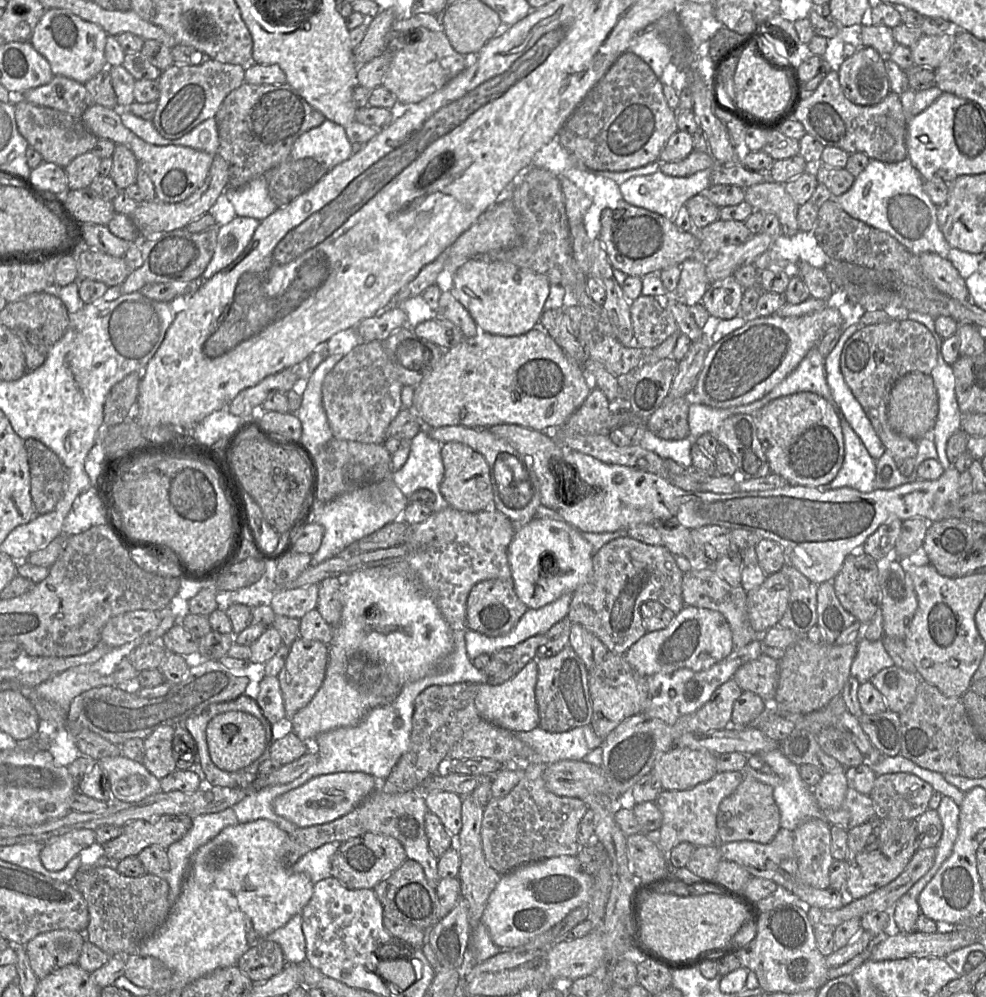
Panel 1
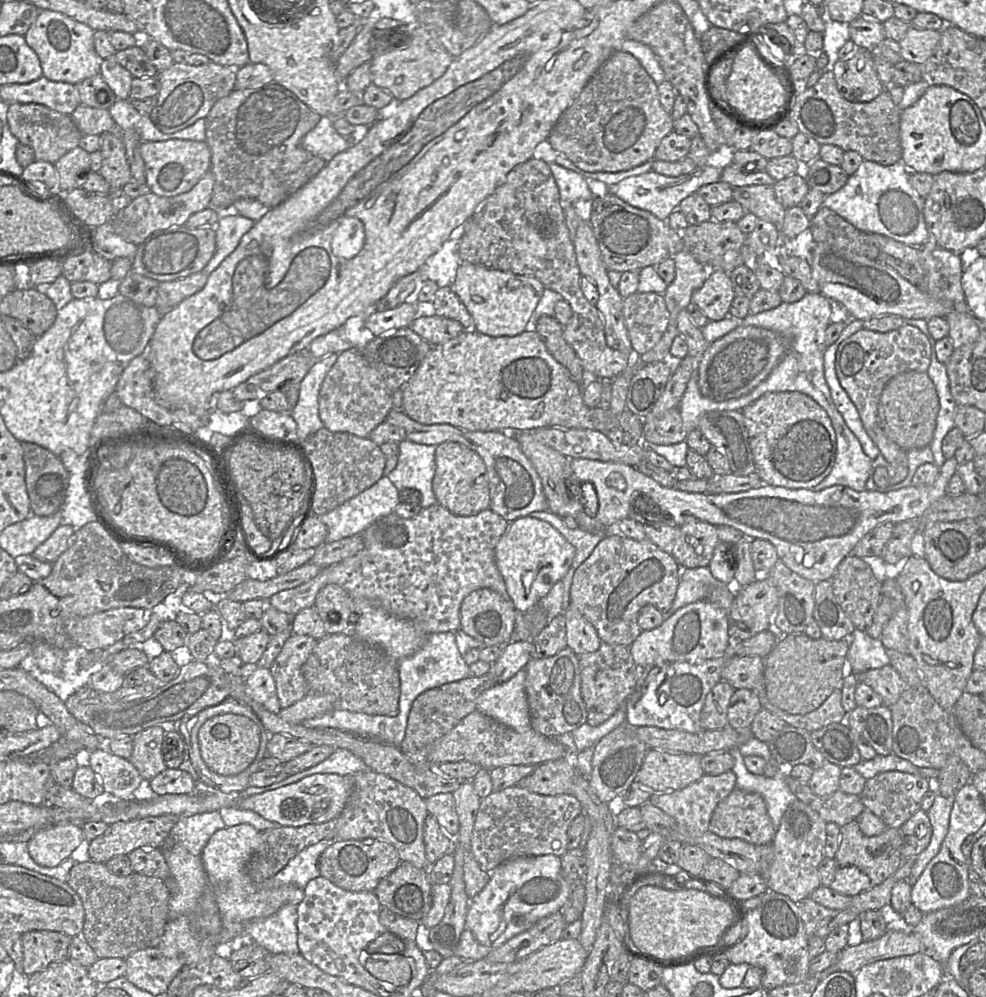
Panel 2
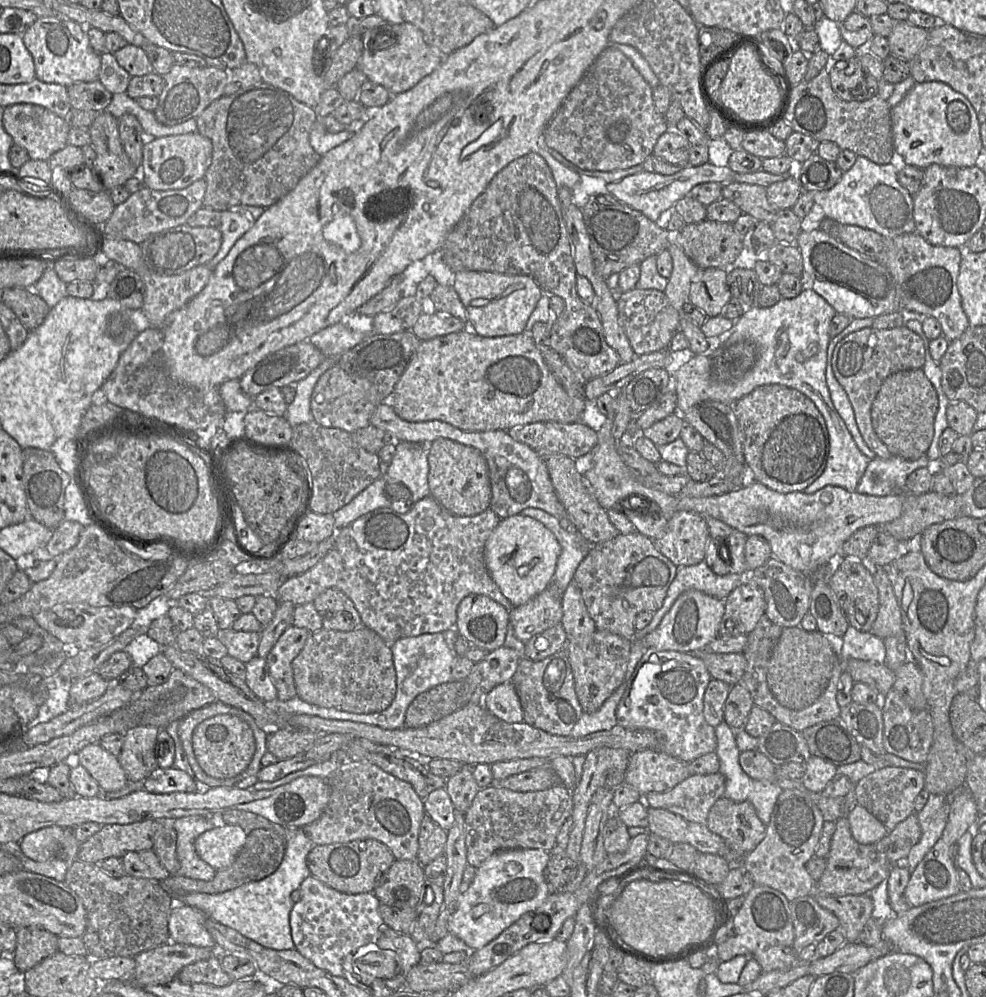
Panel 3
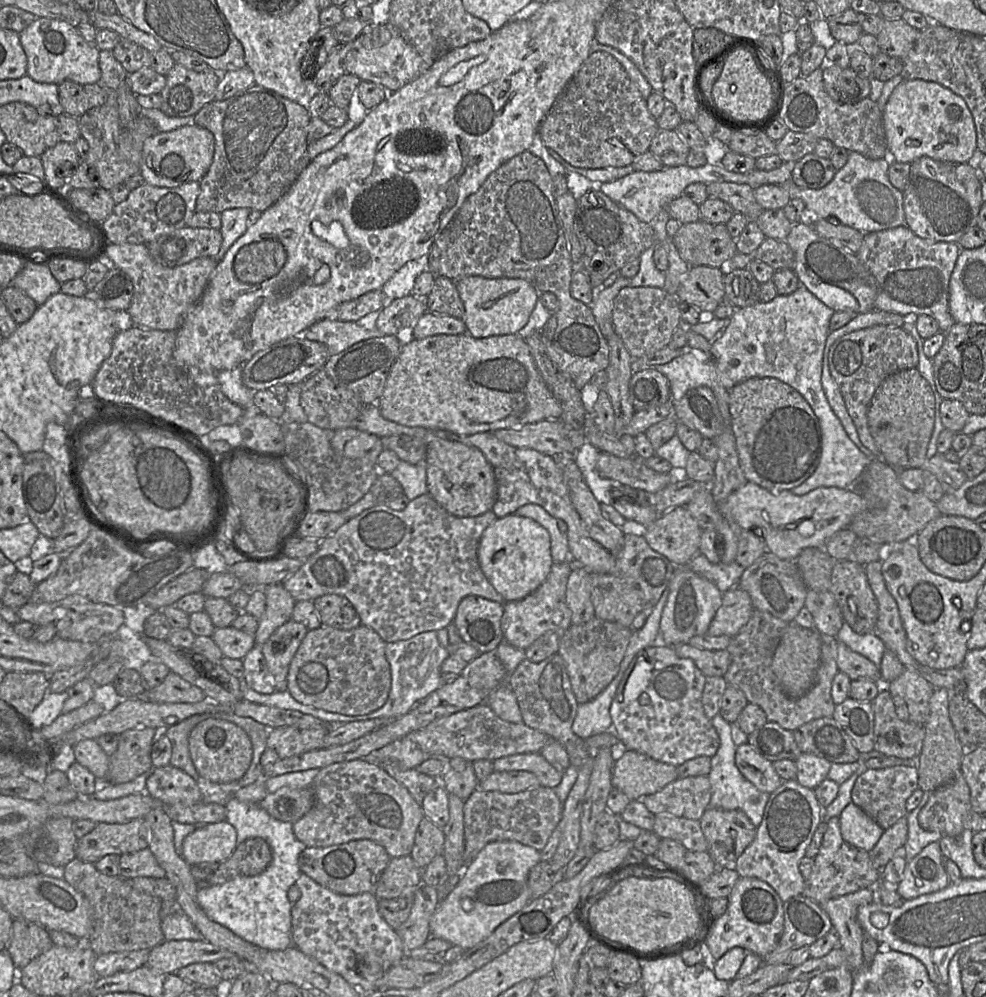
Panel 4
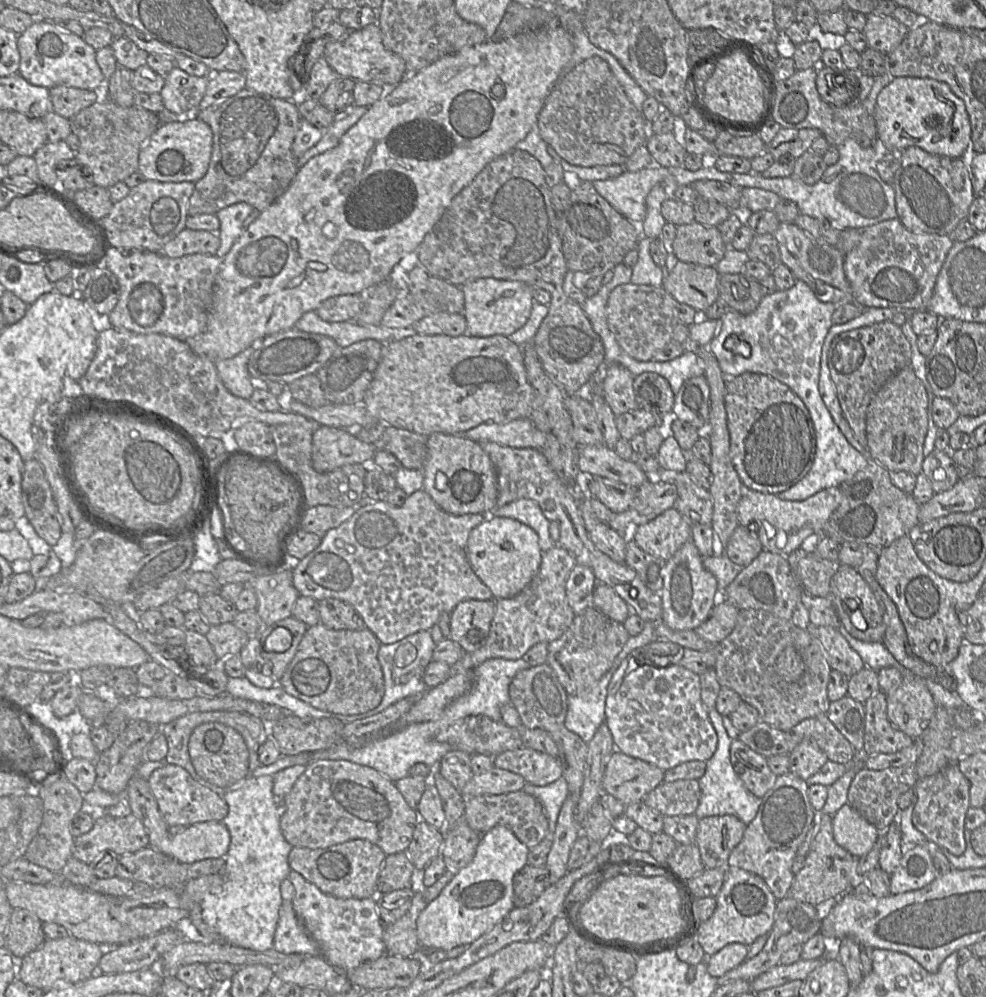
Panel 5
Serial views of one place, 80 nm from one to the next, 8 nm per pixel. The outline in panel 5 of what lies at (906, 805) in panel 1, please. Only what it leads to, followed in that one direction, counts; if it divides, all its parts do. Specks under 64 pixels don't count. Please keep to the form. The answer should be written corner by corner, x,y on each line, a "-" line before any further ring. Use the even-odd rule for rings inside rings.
915,765
890,767
884,770
862,768
855,775
848,790
848,804
879,831
884,832
892,823
898,820
899,797
913,789
918,779

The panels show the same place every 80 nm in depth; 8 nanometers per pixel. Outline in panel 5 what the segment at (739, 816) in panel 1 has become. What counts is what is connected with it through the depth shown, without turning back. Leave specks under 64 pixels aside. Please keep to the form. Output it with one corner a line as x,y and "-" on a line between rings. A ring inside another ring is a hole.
734,815
708,816
699,820
696,846
706,869
728,868
729,855
742,840
746,827

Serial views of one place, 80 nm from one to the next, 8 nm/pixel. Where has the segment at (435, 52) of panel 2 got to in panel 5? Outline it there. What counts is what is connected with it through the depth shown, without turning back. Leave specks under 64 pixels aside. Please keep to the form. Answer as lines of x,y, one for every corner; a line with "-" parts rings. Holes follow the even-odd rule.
377,23
352,30
345,39
328,43
323,58
339,76
351,78
356,82
398,85
408,76
404,60
384,46

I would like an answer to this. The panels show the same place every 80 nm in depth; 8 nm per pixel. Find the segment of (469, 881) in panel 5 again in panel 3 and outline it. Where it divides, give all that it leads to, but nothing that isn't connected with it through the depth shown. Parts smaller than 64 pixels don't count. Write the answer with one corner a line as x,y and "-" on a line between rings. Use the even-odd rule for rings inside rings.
512,849
493,854
476,870
470,886
461,893
448,930
471,949
480,949
524,913
539,907
549,896
544,870
550,853
541,849

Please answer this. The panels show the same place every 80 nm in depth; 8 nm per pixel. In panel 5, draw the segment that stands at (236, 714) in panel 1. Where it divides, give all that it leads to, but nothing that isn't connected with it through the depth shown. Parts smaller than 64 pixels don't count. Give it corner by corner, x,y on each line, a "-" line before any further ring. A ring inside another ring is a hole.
210,722
197,726
189,739
188,750
197,774
222,789
248,776
249,751
242,735
225,724

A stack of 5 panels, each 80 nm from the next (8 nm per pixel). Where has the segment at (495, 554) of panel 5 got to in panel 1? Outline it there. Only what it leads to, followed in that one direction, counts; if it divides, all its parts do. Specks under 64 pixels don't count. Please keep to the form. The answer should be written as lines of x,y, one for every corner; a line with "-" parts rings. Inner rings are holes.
534,517
518,525
508,548
511,580
528,608
540,608
586,583
593,571
593,546
564,520

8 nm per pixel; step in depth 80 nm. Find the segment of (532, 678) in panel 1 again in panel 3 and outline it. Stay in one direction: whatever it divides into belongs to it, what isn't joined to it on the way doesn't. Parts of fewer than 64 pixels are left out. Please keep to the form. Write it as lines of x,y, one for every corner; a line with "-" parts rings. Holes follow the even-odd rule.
512,682
497,685
483,697
481,704
490,713
507,723
524,721
520,699

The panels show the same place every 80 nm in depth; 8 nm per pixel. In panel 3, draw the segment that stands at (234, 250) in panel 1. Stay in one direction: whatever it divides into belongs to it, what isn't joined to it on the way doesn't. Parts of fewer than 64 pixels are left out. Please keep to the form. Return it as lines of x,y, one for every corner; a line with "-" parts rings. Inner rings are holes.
241,209
225,210
221,212
219,229
222,243
218,253
206,265
213,270
226,257
231,248
253,225
253,220

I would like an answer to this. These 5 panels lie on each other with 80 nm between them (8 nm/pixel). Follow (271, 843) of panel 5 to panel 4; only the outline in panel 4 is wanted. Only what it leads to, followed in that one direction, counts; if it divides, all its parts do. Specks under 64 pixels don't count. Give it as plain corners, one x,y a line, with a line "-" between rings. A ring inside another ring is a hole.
266,776
258,778
254,783
241,787
235,791
226,803
226,821
234,826
237,832
237,843
241,844
247,839
259,837
264,839
271,847
273,860
266,871
251,876
239,876
221,885
199,889
198,902
205,914
213,921
228,928
242,939
269,950
285,950
292,946
292,903
288,899
288,890
302,874
298,858
306,845
299,841
293,832
293,824
275,819
259,806
259,803
268,794
266,789

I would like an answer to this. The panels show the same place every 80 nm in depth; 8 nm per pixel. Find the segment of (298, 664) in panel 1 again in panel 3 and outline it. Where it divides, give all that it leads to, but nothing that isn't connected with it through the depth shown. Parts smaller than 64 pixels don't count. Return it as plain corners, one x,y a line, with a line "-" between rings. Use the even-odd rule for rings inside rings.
291,625
281,634
266,657
277,698
281,701
297,696
292,661
298,656
309,636
307,629

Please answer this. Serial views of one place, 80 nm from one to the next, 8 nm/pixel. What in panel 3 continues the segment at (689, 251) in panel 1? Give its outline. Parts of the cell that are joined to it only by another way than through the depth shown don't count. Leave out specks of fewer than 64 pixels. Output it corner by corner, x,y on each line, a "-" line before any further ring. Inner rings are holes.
611,193
590,195
580,210
590,238
595,270
604,279
629,266
641,264
649,256
658,255
673,242
673,234
670,231
659,227
643,213

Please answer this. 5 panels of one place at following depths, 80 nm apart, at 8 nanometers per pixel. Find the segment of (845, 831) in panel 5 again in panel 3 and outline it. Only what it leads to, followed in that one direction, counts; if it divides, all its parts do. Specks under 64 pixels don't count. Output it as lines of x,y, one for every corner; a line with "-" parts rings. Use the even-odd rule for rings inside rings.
858,804
847,811
846,817
853,838
860,844
874,844
888,833
877,818

